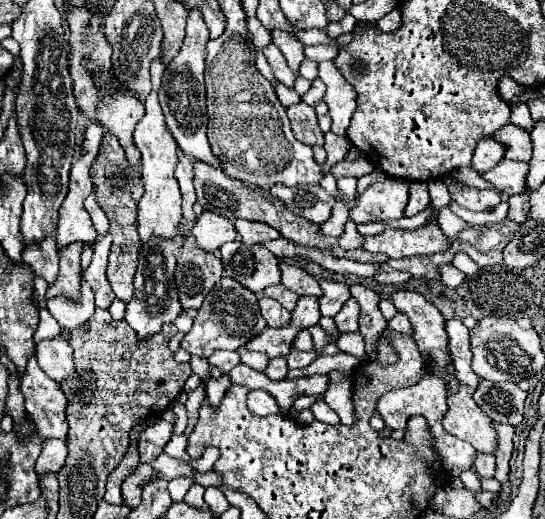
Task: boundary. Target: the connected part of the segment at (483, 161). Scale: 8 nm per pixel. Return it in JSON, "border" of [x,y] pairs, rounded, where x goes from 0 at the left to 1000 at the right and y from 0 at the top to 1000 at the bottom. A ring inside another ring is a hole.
{"border":[[[903,264],[877,272],[870,299],[866,299],[866,326],[877,333],[888,333],[888,329],[910,322],[921,310],[921,299],[925,299],[921,279],[903,272]]]}

